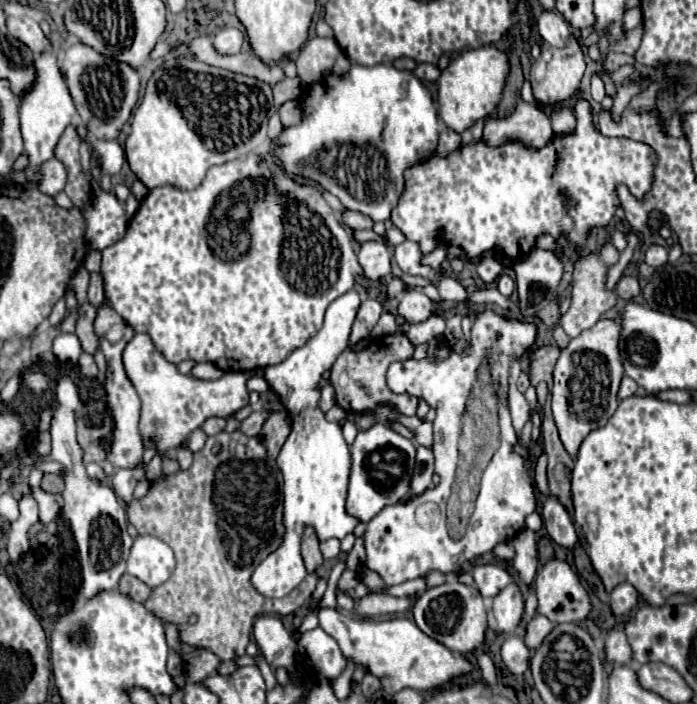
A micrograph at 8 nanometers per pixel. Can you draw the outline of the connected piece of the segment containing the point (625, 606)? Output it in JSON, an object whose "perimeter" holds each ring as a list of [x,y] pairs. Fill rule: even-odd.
{"perimeter":[[[628,582],[618,584],[612,590],[612,594],[610,594],[610,606],[612,606],[614,614],[626,614],[626,612],[630,612],[636,606],[636,602],[638,602],[638,592]]]}

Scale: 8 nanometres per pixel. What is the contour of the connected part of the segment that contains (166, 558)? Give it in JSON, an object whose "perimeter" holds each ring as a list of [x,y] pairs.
{"perimeter":[[[136,536],[126,560],[126,574],[144,584],[164,584],[174,572],[174,552],[154,536]]]}

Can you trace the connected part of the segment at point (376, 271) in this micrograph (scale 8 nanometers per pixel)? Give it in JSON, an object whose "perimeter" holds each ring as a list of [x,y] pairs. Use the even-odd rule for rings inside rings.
{"perimeter":[[[362,242],[358,262],[370,280],[380,280],[390,274],[390,254],[382,242]]]}

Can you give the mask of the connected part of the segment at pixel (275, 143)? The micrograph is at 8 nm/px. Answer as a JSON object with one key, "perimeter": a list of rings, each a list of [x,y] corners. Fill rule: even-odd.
{"perimeter":[[[352,64],[350,70],[346,74],[328,74],[322,80],[318,80],[316,84],[308,86],[308,96],[306,96],[306,88],[304,88],[304,98],[300,98],[300,108],[302,108],[302,122],[296,126],[284,126],[282,132],[270,140],[272,148],[274,148],[274,158],[276,162],[280,162],[280,168],[290,174],[290,176],[302,176],[308,180],[314,180],[320,184],[322,190],[328,190],[332,196],[336,196],[348,210],[360,212],[368,218],[372,218],[374,222],[384,222],[390,218],[390,208],[392,204],[396,204],[402,188],[404,188],[404,168],[408,164],[418,164],[420,160],[424,160],[424,156],[428,156],[428,152],[436,150],[438,146],[438,114],[436,108],[432,104],[432,96],[428,92],[428,88],[408,70],[396,70],[394,66],[384,66],[384,64],[376,64],[376,66],[360,66],[360,64]]]}

